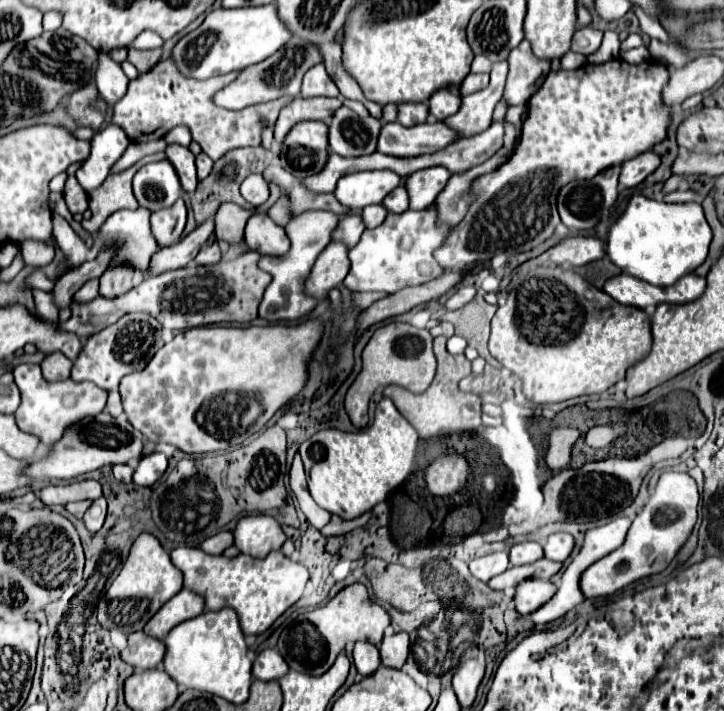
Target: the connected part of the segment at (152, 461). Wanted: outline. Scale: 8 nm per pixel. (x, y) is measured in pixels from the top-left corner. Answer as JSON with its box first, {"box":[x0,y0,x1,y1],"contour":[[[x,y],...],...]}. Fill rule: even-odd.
{"box":[133,453,167,487],"contour":[[[151,453],[141,457],[135,475],[133,475],[133,483],[141,485],[141,487],[151,487],[167,469],[167,457],[163,453]]]}

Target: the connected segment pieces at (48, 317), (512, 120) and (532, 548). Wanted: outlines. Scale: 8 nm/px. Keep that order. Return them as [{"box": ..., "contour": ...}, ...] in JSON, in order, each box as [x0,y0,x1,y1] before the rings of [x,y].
[{"box":[33,290,59,323],"contour":[[[33,290],[33,299],[35,302],[34,314],[46,321],[52,323],[59,322],[58,309],[53,303],[53,292],[47,293],[41,290]]]},{"box":[503,105,529,129],"contour":[[[511,105],[503,121],[509,123],[509,125],[513,125],[513,127],[517,127],[517,129],[521,129],[523,123],[525,123],[525,119],[527,119],[527,113],[529,113],[527,105]]]},{"box":[509,541,543,565],"contour":[[[521,541],[517,545],[511,547],[509,553],[509,561],[511,565],[525,565],[525,563],[533,563],[537,559],[543,557],[543,547],[535,541]]]}]

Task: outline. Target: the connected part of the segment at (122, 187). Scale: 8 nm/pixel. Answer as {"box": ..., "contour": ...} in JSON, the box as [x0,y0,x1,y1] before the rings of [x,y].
{"box":[81,157,153,233],"contour":[[[153,157],[139,161],[139,165],[127,169],[119,175],[109,175],[99,189],[89,193],[89,209],[93,211],[93,217],[89,221],[81,221],[85,231],[93,231],[93,233],[99,231],[103,221],[119,209],[137,209],[139,207],[135,197],[131,195],[131,179],[137,173],[137,169],[141,169],[147,161],[153,161]]]}

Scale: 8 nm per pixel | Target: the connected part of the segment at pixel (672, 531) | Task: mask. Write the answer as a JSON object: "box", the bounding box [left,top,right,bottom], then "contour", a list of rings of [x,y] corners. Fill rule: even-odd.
{"box":[581,471,699,597],"contour":[[[675,471],[663,473],[657,481],[657,487],[649,503],[635,517],[625,543],[613,553],[595,561],[591,567],[587,567],[587,571],[583,571],[581,575],[583,595],[585,597],[611,595],[641,577],[663,571],[691,535],[691,529],[697,521],[697,509],[699,509],[699,489],[695,479],[687,473],[675,473]]]}

